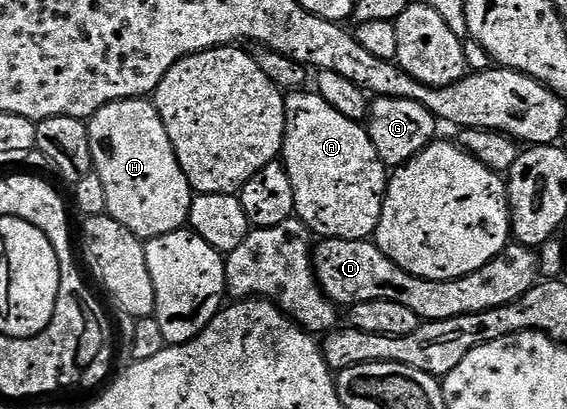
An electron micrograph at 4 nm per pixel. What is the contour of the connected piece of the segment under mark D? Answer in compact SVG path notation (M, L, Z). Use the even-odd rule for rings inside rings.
M322 238L316 243L313 251L313 270L317 274L317 282L321 290L338 307L348 308L361 302L371 300L391 300L395 304L403 304L403 308L411 308L415 316L426 322L438 322L455 316L463 316L471 312L483 312L487 308L499 308L499 304L511 304L511 300L519 300L523 292L527 292L539 281L538 255L528 246L510 244L495 260L483 264L475 272L462 278L440 282L427 280L399 268L379 247L376 241L339 240L338 238Z

